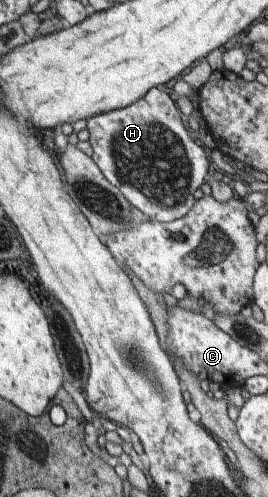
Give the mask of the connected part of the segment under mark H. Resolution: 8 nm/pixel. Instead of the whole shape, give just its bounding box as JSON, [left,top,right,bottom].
[86,87,207,223]

